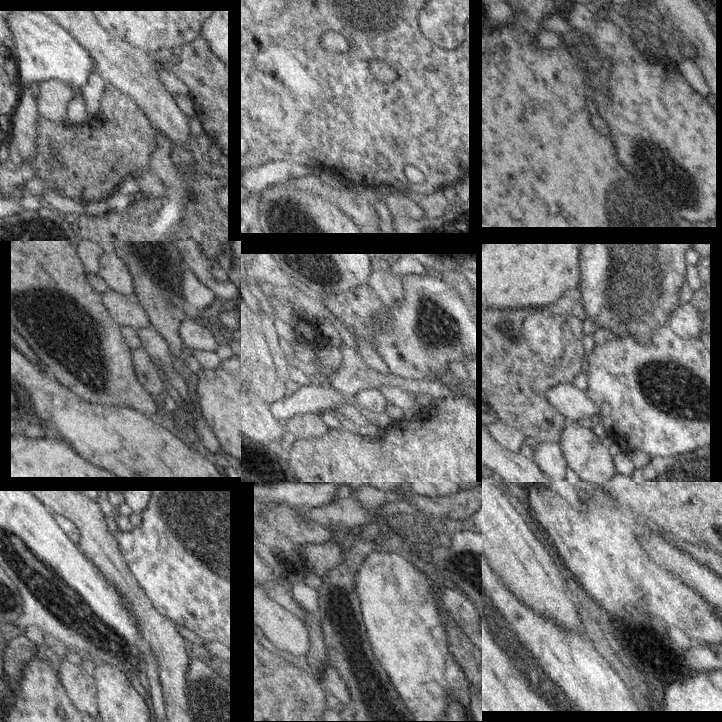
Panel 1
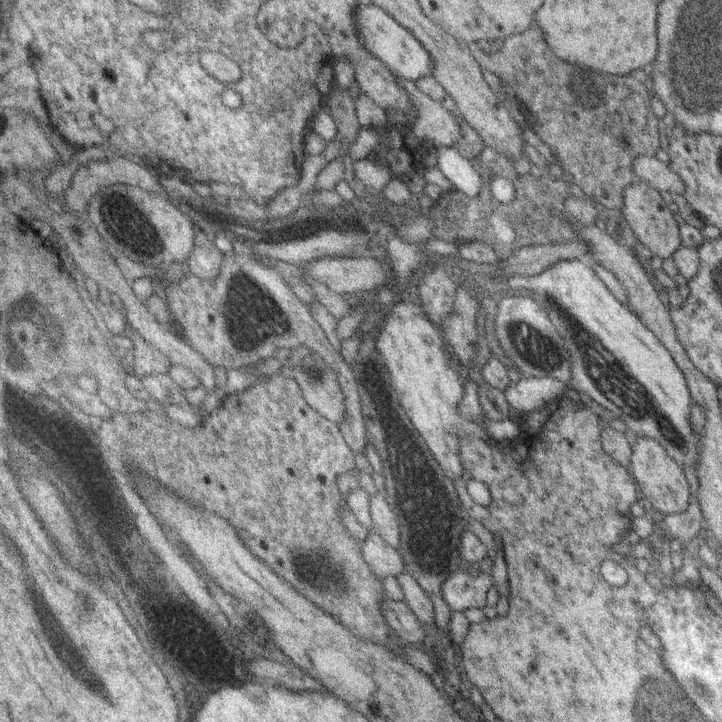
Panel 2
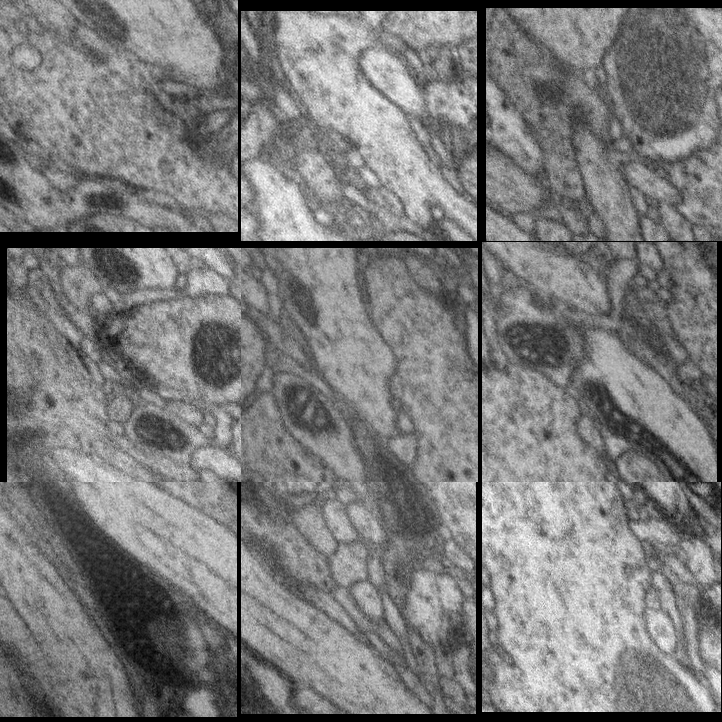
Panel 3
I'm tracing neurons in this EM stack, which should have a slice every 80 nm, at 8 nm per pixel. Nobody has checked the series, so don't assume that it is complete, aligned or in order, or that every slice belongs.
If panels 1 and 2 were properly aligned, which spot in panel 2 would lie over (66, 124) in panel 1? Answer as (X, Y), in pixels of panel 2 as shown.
(385, 113)

